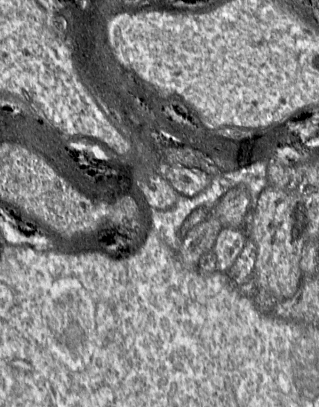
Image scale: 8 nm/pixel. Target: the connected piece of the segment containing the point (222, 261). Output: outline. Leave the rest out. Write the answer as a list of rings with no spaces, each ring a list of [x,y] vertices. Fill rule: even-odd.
[[[223,227],[217,235],[213,250],[217,258],[217,271],[227,273],[243,250],[246,236],[239,228]]]

